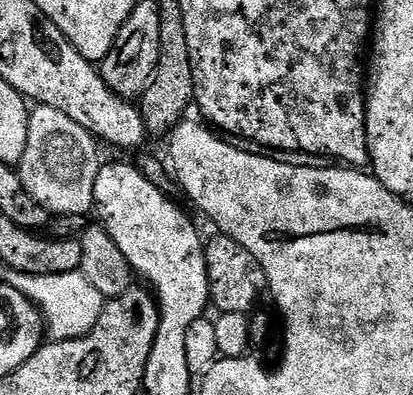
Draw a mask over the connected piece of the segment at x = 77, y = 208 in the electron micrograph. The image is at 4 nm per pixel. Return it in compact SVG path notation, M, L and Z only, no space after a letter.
M33 106L28 116L26 153L22 153L22 161L18 164L20 180L26 193L30 193L30 197L34 197L34 201L38 201L38 205L45 207L53 216L87 216L94 207L94 185L102 166L99 149L96 136L82 129L78 121L66 117L66 113L53 107Z

